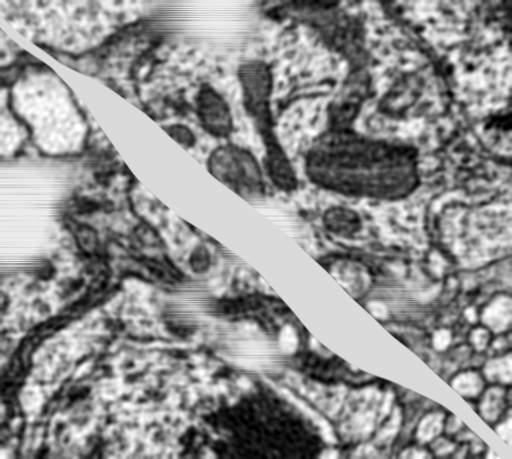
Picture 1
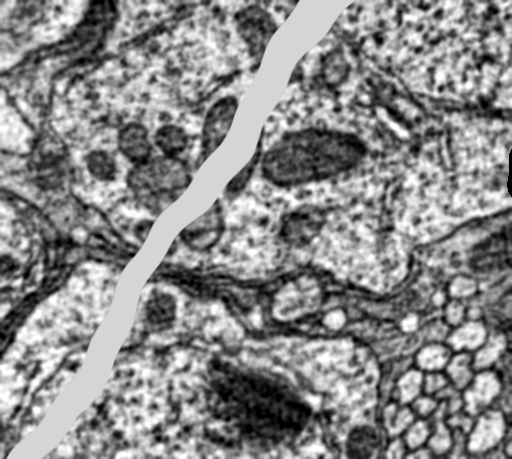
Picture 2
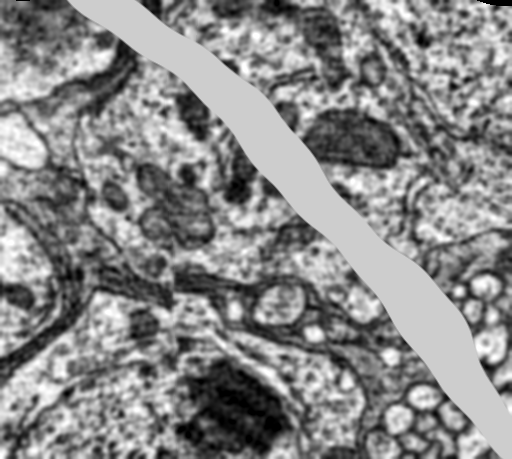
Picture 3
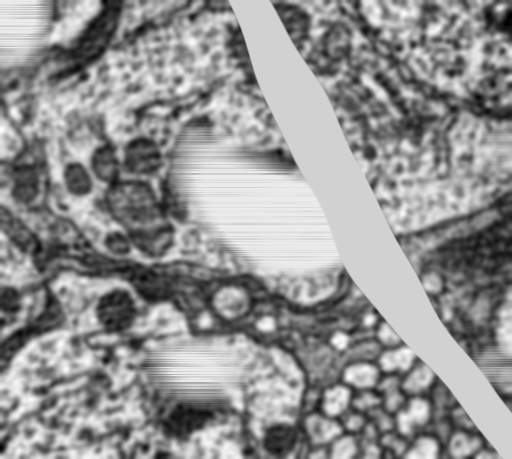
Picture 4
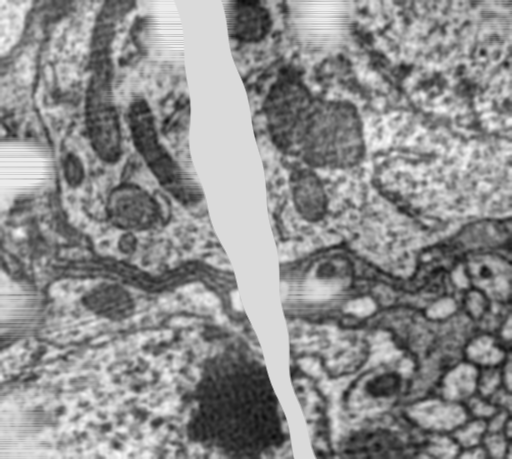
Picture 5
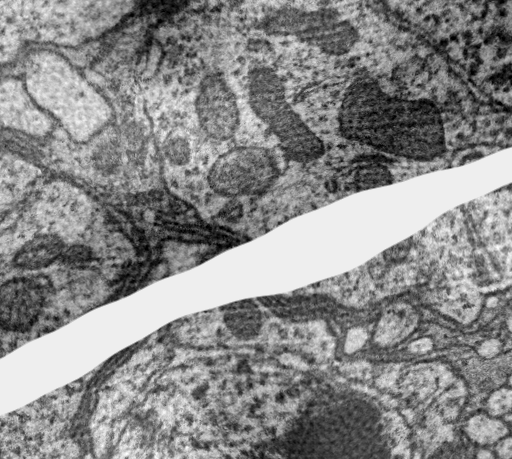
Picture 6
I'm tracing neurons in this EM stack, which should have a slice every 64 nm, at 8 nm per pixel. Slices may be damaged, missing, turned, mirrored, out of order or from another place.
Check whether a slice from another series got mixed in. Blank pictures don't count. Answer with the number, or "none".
none

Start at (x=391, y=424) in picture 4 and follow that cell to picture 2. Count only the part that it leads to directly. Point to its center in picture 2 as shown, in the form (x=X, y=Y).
(x=455, y=397)

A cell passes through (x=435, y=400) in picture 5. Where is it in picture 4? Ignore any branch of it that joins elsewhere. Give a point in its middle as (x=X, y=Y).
(x=322, y=431)

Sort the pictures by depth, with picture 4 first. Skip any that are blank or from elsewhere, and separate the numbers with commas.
4, 2, 3, 1, 6, 5

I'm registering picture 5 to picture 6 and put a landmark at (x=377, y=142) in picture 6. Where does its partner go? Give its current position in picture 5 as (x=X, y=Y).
(x=304, y=160)

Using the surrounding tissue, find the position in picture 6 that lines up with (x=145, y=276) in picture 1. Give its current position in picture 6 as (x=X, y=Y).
(x=187, y=245)

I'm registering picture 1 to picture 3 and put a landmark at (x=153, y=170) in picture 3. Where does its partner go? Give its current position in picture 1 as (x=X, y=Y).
(x=217, y=113)

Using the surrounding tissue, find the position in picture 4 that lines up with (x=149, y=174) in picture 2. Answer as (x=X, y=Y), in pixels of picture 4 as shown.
(x=117, y=189)

